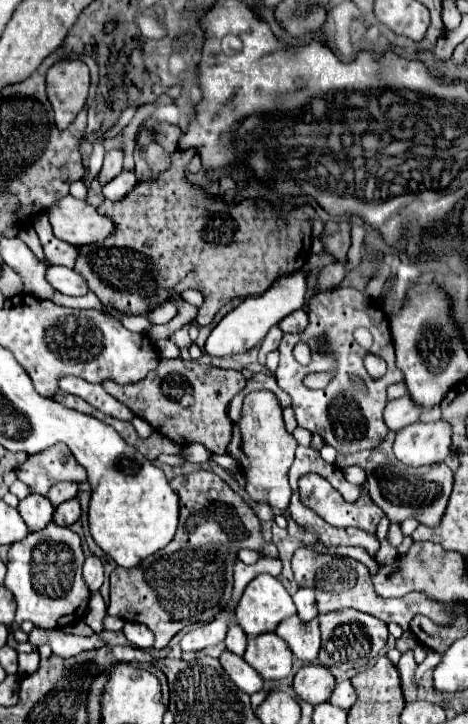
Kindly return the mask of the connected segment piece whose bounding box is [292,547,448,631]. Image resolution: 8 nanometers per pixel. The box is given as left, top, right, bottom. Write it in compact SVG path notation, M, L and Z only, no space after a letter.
M300 547L296 551L296 555L292 557L292 571L294 571L294 579L296 579L298 587L308 587L308 589L316 591L316 603L318 603L320 615L324 615L328 611L352 607L352 609L370 613L386 623L394 621L404 631L408 629L408 623L412 621L412 617L416 613L428 615L436 623L448 623L446 611L438 603L428 599L424 593L408 593L406 597L400 597L400 599L380 599L374 593L374 587L370 583L368 567L358 563L356 559L342 557L342 555L330 555L330 553L318 553L310 547Z

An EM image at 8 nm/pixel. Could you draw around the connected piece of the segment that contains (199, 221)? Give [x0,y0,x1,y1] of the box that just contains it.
[76,149,316,325]

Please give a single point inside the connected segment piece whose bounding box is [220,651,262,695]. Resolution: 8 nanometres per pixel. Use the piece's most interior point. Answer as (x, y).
(242, 676)

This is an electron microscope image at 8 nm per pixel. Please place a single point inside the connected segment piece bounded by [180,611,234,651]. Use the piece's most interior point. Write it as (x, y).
(209, 634)

